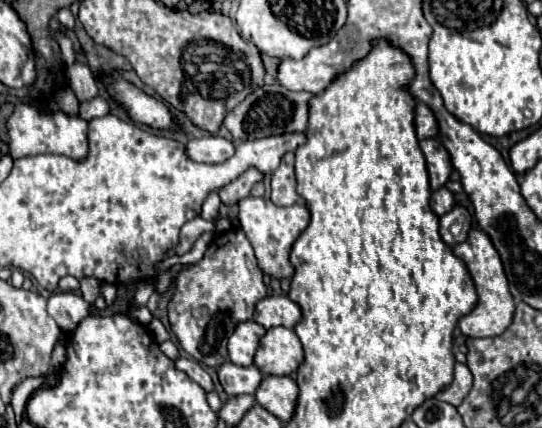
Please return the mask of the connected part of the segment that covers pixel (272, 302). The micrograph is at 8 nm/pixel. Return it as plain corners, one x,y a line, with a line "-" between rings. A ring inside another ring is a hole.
269,295
257,303
253,321
263,325
265,329
277,325
293,329
301,321
301,307
287,295

